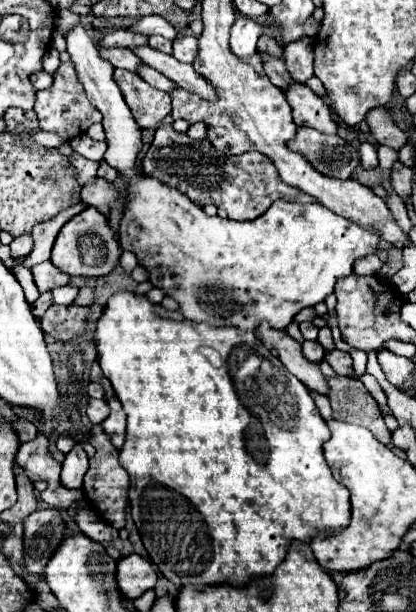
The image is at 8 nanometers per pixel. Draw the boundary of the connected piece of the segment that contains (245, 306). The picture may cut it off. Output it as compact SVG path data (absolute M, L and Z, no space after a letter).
M82 25L72 29L66 43L88 99L104 115L102 125L108 143L104 161L118 169L126 183L128 195L124 215L120 219L120 245L124 251L132 251L136 255L138 263L150 273L148 279L154 287L178 301L178 311L182 311L186 319L206 323L210 327L238 327L244 331L256 331L256 327L266 321L272 329L286 331L300 309L324 301L334 291L336 281L352 273L352 265L358 257L376 253L380 243L376 233L360 229L360 225L324 209L322 205L304 205L280 199L274 201L272 207L256 221L232 221L218 215L210 217L178 189L140 175L136 171L136 155L142 149L142 129L134 121L118 85L112 79L114 67L98 55L94 41Z

